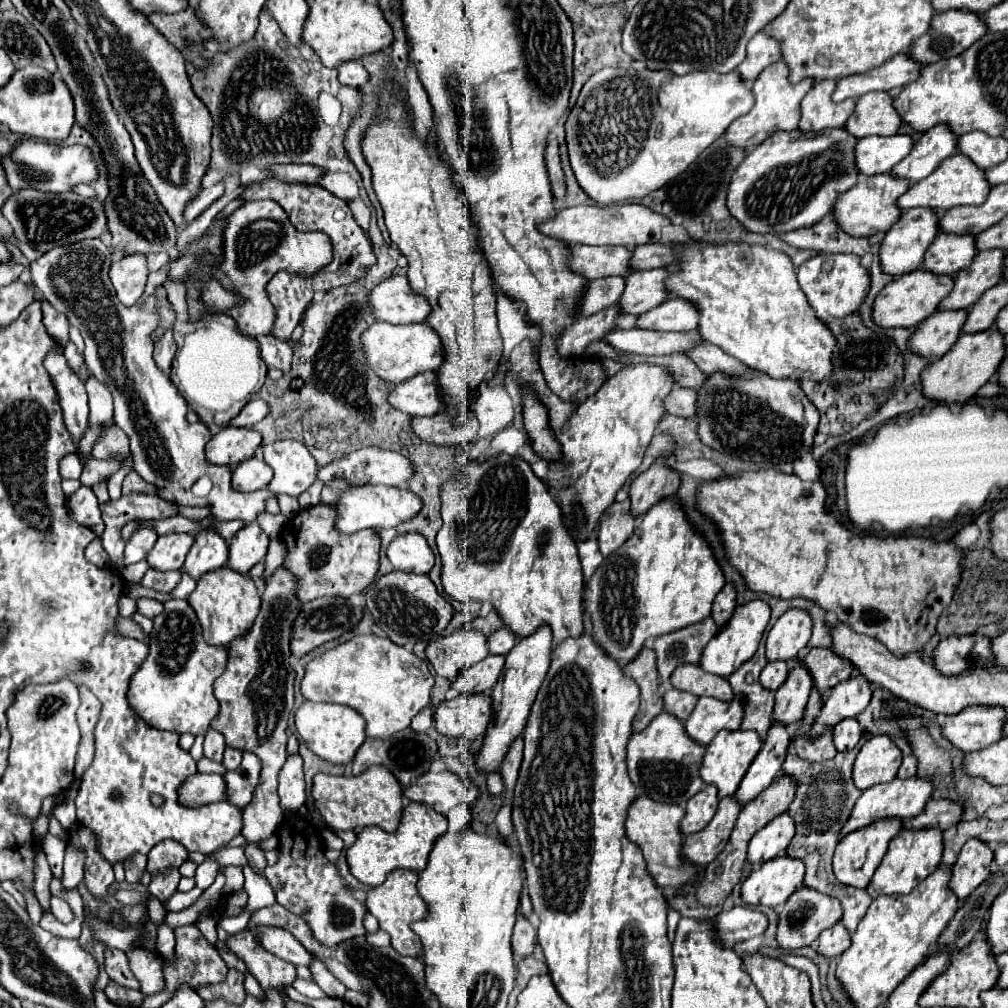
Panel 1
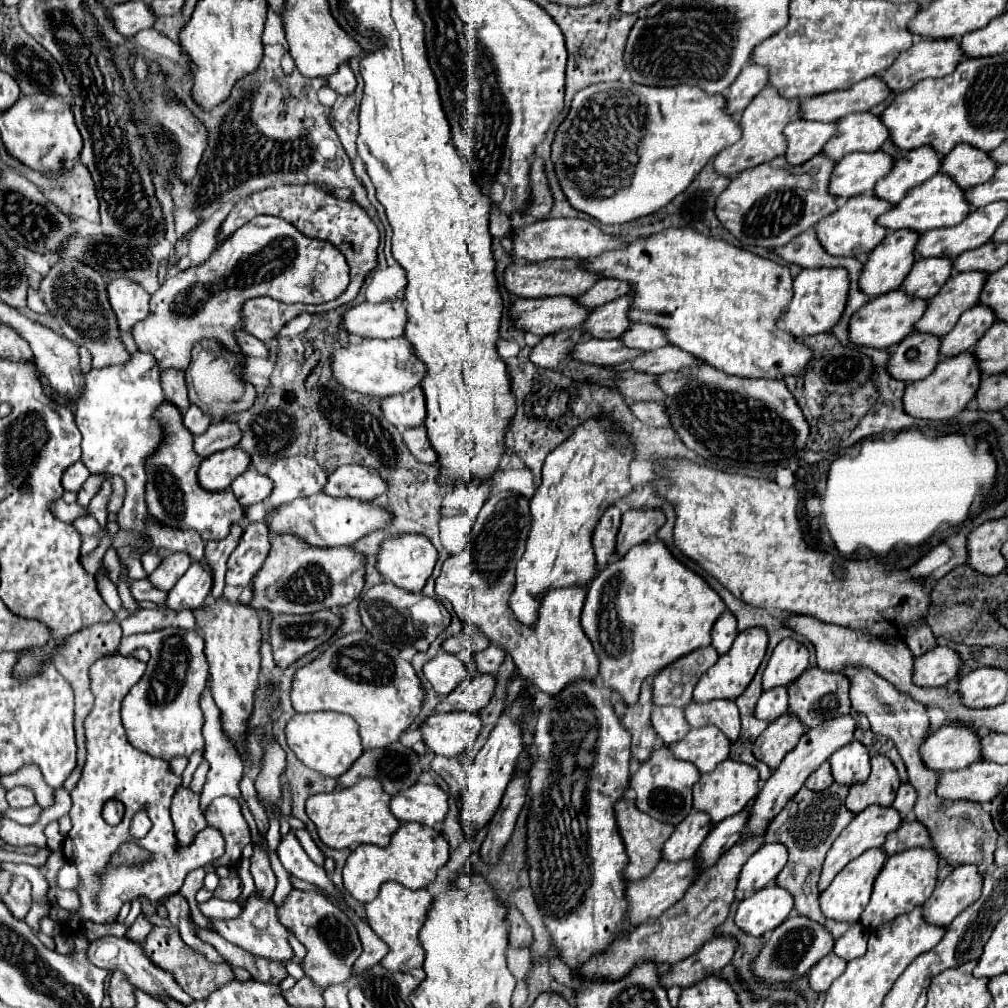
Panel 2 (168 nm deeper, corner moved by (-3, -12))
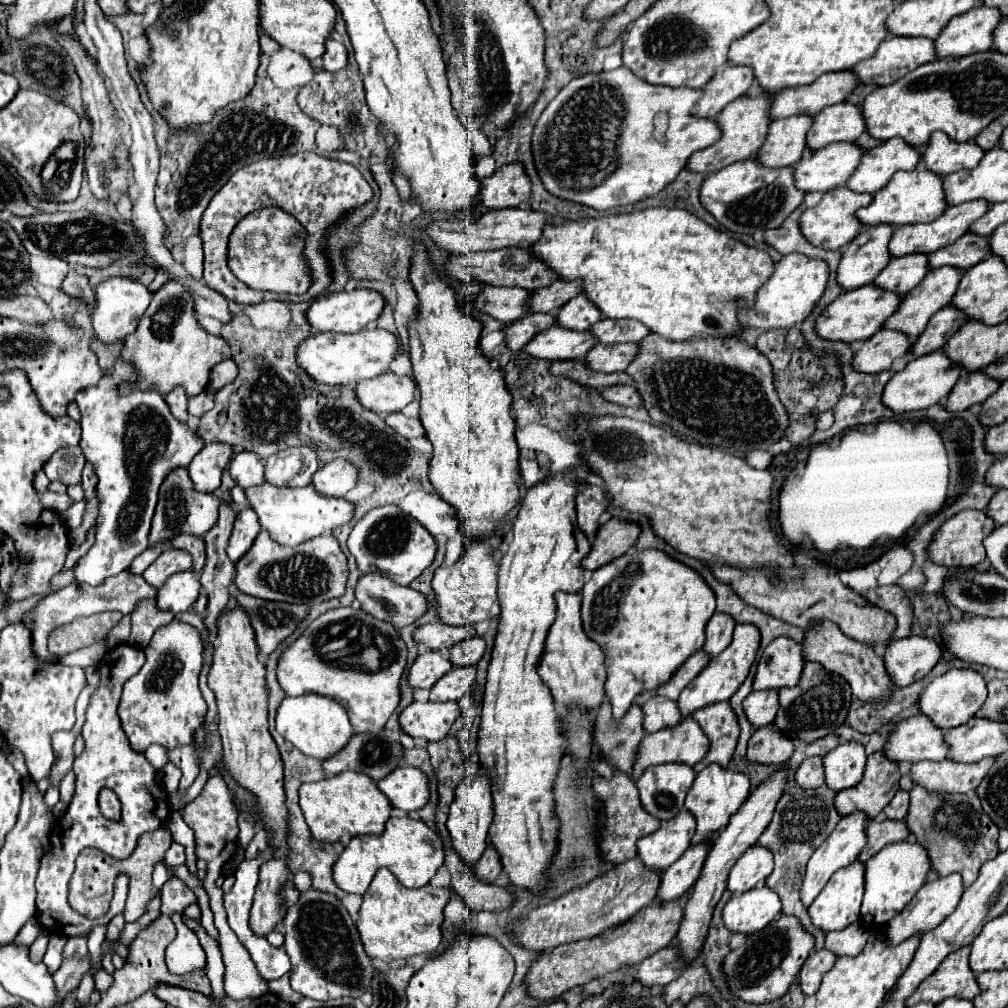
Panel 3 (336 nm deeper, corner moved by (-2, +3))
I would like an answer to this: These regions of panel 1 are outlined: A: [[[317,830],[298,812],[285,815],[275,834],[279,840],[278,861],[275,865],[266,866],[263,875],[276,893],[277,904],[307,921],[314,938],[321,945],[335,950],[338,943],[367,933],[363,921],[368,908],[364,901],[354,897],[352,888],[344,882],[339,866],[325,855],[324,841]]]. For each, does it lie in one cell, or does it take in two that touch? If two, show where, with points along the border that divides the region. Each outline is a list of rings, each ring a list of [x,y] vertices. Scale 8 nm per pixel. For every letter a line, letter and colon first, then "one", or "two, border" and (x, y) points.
A: one

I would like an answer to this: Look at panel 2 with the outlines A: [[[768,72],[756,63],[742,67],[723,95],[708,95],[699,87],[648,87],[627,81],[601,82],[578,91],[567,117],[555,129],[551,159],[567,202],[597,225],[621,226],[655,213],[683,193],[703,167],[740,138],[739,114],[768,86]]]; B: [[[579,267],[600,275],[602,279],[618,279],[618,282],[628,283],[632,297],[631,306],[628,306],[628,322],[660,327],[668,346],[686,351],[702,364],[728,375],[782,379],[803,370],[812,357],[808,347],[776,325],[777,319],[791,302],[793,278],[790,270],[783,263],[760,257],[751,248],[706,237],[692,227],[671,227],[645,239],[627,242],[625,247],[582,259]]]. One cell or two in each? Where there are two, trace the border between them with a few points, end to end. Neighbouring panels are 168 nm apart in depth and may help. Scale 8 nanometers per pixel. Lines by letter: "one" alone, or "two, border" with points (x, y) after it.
A: two, border (723, 94), (725, 101), (723, 109), (728, 114), (736, 117)
B: one

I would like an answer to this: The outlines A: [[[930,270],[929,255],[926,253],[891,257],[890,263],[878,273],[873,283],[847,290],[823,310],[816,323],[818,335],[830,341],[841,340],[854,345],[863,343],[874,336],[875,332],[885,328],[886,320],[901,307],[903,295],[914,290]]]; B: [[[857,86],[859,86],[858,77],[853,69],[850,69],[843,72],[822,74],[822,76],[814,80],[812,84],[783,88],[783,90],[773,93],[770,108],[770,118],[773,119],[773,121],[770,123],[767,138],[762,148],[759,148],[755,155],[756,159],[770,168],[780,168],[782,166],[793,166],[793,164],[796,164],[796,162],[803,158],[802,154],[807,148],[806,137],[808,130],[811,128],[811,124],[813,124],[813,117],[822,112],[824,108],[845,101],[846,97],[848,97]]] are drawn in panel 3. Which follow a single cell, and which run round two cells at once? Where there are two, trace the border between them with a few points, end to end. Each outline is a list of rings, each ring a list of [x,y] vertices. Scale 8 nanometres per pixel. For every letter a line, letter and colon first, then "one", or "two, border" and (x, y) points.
A: two, border (873, 283), (888, 290), (902, 295)
B: two, border (812, 117), (808, 113), (802, 113), (773, 119)

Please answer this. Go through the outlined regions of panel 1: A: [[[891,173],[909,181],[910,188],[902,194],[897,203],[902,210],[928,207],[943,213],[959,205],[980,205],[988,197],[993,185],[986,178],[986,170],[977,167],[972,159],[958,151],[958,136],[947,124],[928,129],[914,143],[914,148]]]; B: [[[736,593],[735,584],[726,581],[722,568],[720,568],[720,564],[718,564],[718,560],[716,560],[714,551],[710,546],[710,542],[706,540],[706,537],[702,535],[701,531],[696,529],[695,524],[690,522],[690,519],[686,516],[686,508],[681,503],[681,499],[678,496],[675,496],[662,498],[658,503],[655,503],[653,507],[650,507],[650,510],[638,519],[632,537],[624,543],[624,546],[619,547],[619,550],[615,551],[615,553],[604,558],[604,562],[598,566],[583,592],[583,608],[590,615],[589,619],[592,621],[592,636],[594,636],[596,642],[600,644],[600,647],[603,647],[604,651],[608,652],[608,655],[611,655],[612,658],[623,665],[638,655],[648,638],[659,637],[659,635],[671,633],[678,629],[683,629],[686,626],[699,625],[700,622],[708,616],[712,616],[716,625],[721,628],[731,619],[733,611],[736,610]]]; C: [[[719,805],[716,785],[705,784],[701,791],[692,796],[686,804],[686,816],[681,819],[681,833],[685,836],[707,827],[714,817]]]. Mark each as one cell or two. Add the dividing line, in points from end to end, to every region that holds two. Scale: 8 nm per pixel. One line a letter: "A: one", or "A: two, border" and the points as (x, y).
A: two, border (957, 152), (946, 158), (933, 172), (910, 184)
B: two, border (727, 582), (717, 592), (712, 601), (710, 607), (711, 615)
C: one

